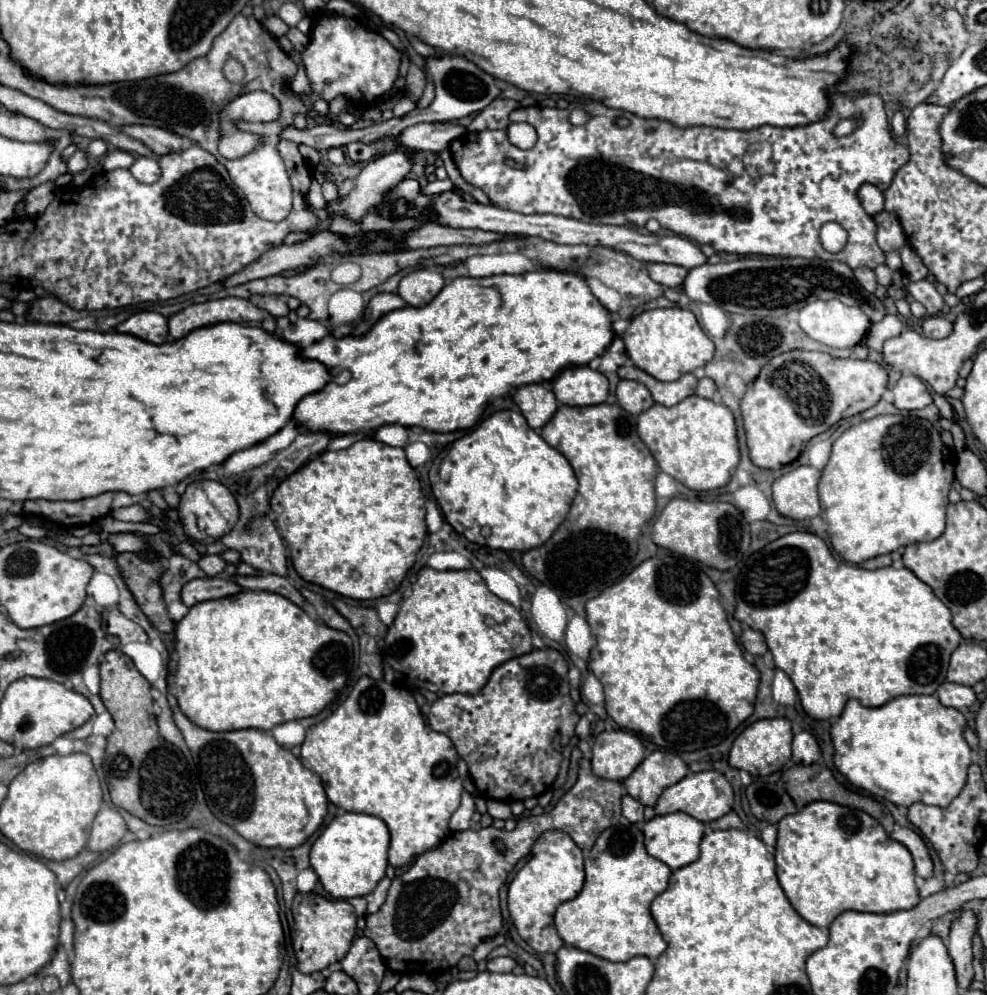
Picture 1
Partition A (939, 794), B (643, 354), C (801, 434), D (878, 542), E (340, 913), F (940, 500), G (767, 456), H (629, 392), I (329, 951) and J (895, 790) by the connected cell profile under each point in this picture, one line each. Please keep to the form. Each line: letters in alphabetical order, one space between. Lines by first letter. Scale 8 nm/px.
A J
B
C G
D F
E I
H

